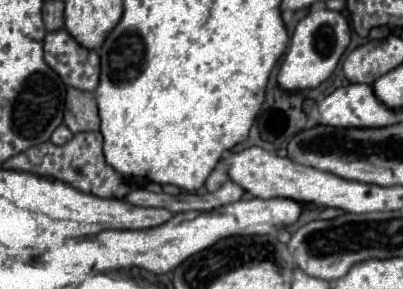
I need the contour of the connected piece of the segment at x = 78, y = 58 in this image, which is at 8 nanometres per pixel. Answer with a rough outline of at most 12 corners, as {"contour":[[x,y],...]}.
{"contour":[[65,29],[47,33],[47,65],[65,85],[95,91],[99,55]]}

